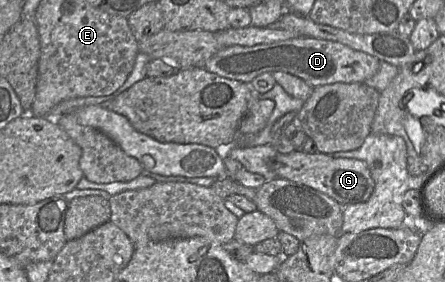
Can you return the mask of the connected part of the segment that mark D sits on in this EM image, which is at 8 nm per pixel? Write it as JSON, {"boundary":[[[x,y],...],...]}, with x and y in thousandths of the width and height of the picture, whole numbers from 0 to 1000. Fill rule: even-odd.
{"boundary":[[[665,131],[571,163],[515,163],[499,170],[456,234],[497,273],[562,294],[589,259],[645,255],[683,284],[701,309],[748,294],[818,294],[845,262],[854,213],[820,184],[796,177],[762,149]]]}

